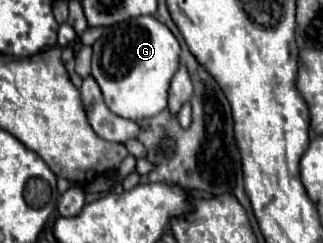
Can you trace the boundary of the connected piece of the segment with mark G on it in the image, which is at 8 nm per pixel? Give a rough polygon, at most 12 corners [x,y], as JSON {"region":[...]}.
{"region":[[155,17],[103,29],[91,77],[141,121],[167,107],[179,41]]}

